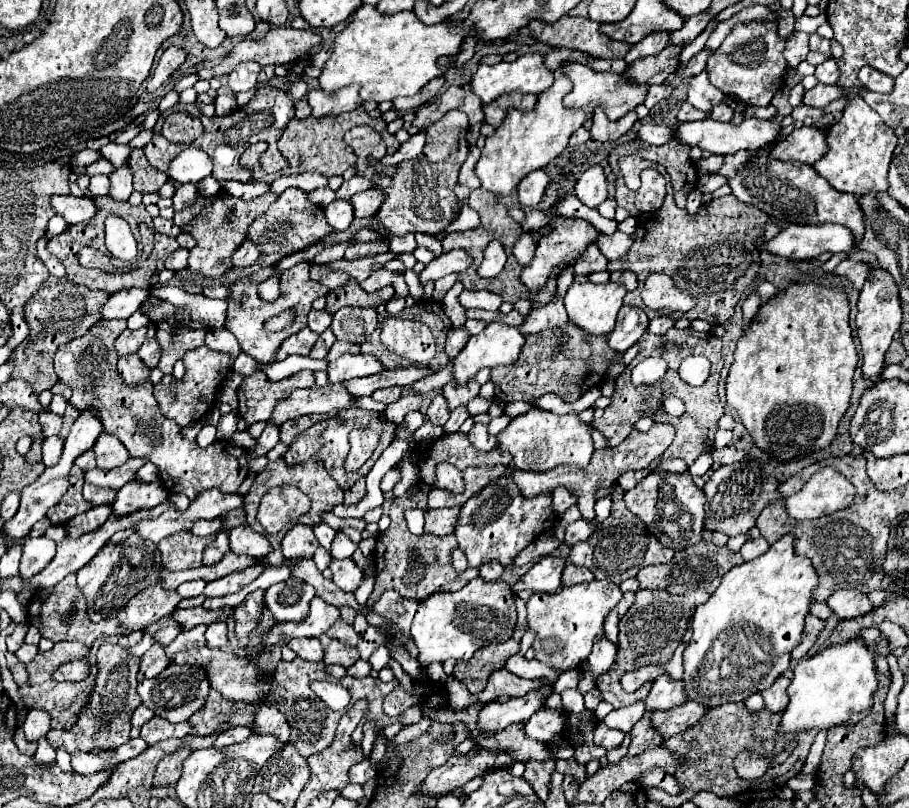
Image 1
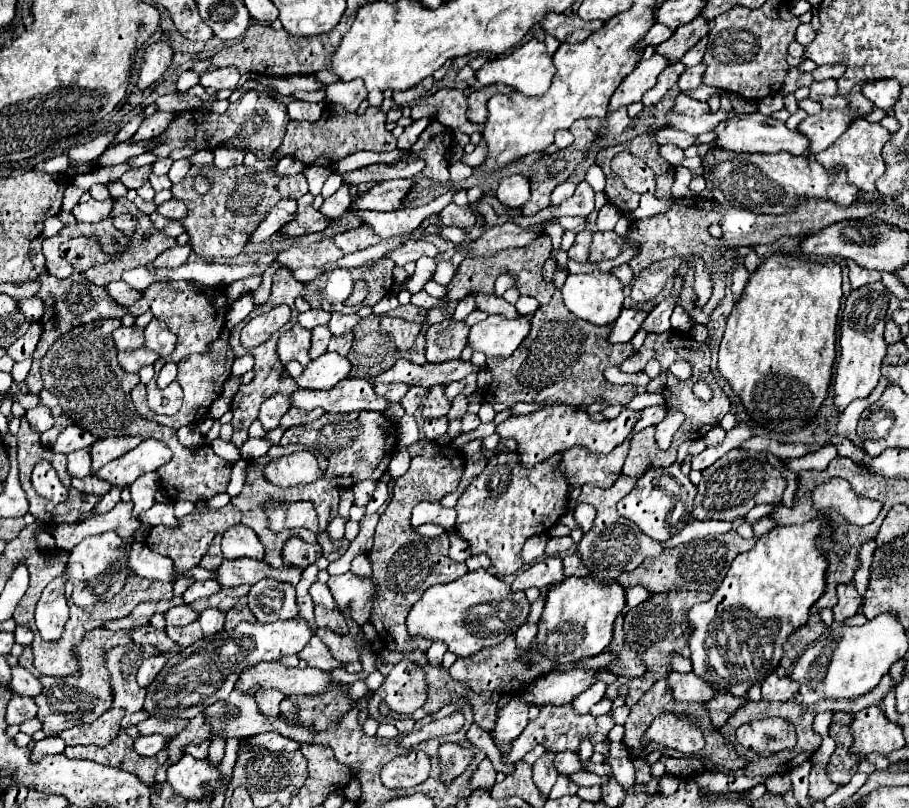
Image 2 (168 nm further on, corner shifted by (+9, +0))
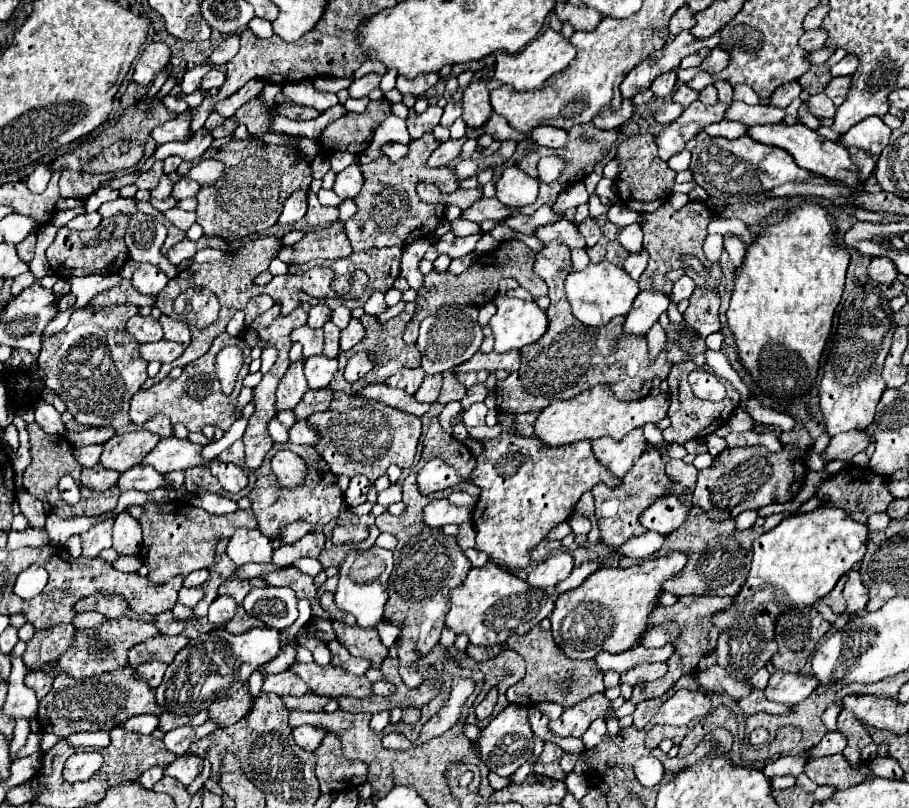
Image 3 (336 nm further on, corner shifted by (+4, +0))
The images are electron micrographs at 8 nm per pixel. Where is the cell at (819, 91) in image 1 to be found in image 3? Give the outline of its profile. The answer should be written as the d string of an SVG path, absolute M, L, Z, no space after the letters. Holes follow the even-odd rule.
M844 76L844 78L834 78L828 86L826 86L826 94L832 98L834 106L840 106L844 100L846 100L846 94L850 90L850 84L852 84L852 78L850 76Z

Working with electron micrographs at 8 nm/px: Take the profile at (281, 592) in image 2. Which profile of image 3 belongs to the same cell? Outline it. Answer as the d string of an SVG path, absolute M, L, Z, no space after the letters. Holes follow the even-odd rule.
M254 588L242 602L246 614L260 618L266 626L282 630L298 618L298 598L290 588Z

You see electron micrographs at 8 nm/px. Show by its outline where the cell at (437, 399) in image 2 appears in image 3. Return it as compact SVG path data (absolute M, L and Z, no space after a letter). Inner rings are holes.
M444 372L444 384L442 384L438 402L448 404L452 400L462 400L464 394L466 394L466 388L464 388L464 384L460 384L456 380L456 374L454 372Z

